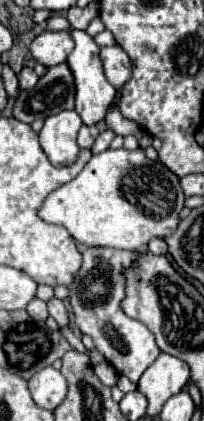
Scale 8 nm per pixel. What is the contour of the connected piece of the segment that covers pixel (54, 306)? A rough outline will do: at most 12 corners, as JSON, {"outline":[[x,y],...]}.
{"outline":[[59,298],[47,302],[49,316],[57,320],[59,326],[67,326],[67,310]]}

